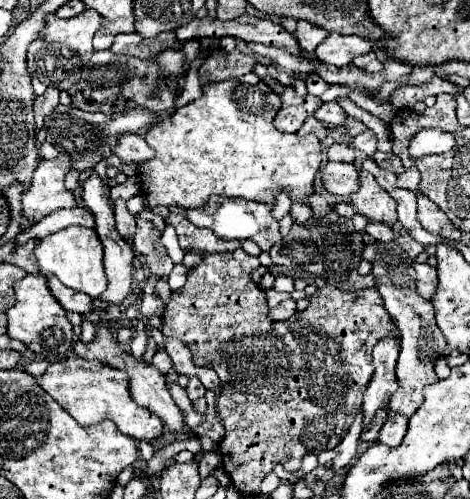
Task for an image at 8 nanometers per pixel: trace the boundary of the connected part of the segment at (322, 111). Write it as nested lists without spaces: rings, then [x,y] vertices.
[[[323,103],[315,117],[325,125],[345,125],[347,113],[339,103]]]

